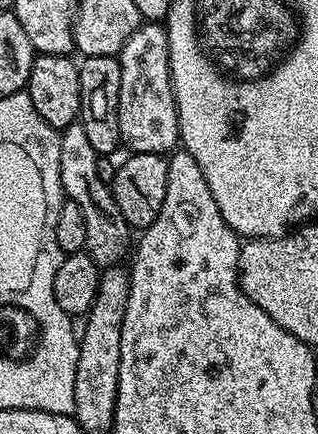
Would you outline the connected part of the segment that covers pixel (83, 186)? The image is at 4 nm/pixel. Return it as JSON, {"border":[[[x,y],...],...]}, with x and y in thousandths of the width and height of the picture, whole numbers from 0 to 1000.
{"border":[[[239,281],[211,293],[192,295],[195,323],[189,325],[189,417],[195,419],[195,438],[204,456],[252,472],[252,491],[264,491],[264,528],[270,530],[270,585],[289,592],[289,601],[311,620],[352,615],[387,604],[384,594],[399,594],[403,571],[412,567],[409,539],[415,525],[399,514],[396,502],[377,491],[377,482],[358,461],[355,438],[327,415],[308,406],[308,376],[314,359],[302,353],[302,343],[289,343],[286,329],[277,327],[277,313],[264,306],[264,288],[258,281]]]}

